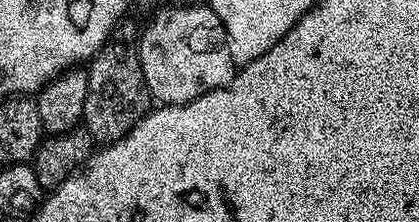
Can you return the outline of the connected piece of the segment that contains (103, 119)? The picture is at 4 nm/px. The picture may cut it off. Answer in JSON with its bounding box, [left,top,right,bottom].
[82,42,153,146]

